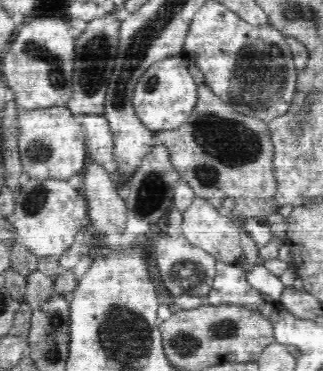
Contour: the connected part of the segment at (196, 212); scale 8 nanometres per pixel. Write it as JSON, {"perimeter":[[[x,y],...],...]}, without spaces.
{"perimeter":[[[196,197],[183,212],[183,235],[217,261],[239,263],[244,257],[240,227],[231,217],[219,215],[208,200]]]}

